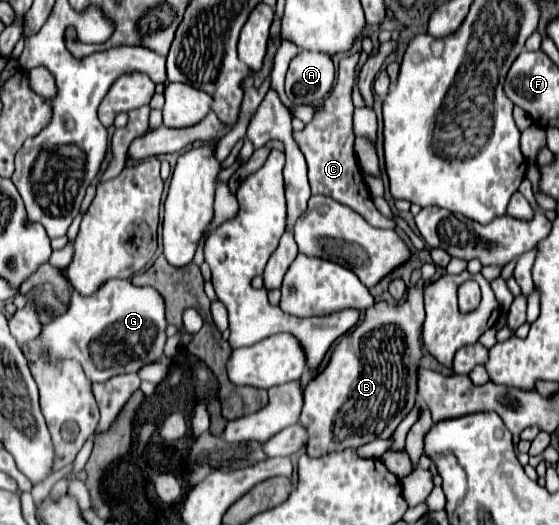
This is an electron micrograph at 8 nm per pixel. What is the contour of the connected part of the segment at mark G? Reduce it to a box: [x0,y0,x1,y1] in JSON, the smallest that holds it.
[21,279,165,381]

